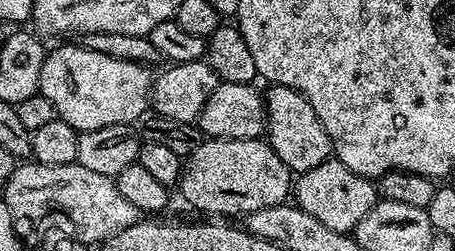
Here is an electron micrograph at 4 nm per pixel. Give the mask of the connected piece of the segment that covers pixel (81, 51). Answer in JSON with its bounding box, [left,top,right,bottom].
[39,44,154,132]

